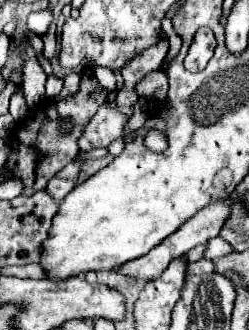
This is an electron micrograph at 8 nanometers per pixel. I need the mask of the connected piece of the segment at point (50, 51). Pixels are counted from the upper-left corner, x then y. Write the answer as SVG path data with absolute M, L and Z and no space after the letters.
M52 23L52 27L50 27L50 31L42 37L44 39L44 57L46 59L56 59L56 53L58 53L58 49L56 49L56 25Z

